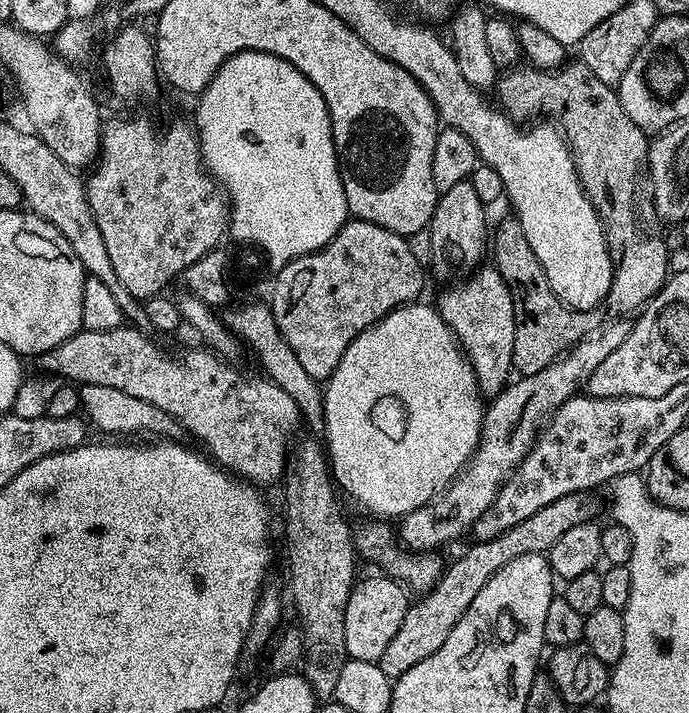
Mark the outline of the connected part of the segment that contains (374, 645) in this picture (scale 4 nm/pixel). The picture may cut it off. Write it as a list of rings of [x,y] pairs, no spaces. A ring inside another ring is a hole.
[[[379,575],[372,576],[369,580],[361,579],[353,587],[350,598],[346,602],[344,611],[346,650],[348,656],[354,660],[379,662],[382,658],[382,650],[386,650],[386,645],[394,639],[394,634],[398,634],[398,626],[402,626],[402,618],[406,618],[410,596],[404,585],[387,575]]]

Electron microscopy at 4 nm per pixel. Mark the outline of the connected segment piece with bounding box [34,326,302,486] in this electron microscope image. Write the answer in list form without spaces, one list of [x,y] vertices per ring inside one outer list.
[[[136,326],[93,332],[81,330],[66,338],[66,342],[54,346],[54,350],[35,357],[34,364],[47,375],[64,382],[75,382],[80,386],[110,386],[115,390],[122,390],[124,394],[130,394],[133,398],[142,399],[176,419],[188,436],[190,434],[194,439],[201,440],[208,447],[206,450],[211,459],[231,475],[239,476],[257,486],[272,484],[275,480],[277,483],[284,474],[290,441],[297,435],[296,427],[301,427],[302,424],[294,398],[290,398],[286,390],[282,390],[273,380],[263,375],[251,376],[248,372],[239,372],[232,362],[207,347],[199,346],[200,348],[192,348],[181,356],[171,356],[170,353],[163,352],[147,334],[149,335],[147,331]]]

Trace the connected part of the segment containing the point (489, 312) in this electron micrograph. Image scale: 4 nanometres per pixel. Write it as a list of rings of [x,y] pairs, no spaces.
[[[494,266],[484,267],[477,267],[471,274],[460,278],[465,280],[442,289],[440,297],[434,300],[434,307],[440,317],[452,327],[460,347],[464,349],[465,356],[472,364],[481,397],[495,398],[509,383],[508,375],[513,375],[514,372],[512,355],[516,303],[510,294],[510,286],[506,286],[506,278],[502,278],[500,271]]]

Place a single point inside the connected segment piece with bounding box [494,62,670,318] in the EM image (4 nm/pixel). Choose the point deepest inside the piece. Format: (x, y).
(609, 150)

